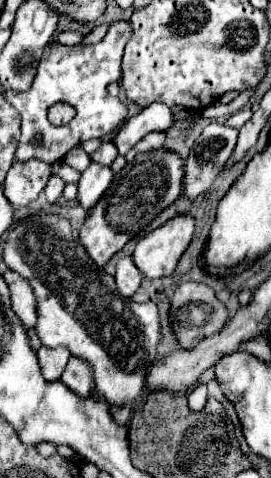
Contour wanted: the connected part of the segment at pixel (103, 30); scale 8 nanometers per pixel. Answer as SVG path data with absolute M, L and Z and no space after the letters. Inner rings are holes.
M101 24L99 26L95 26L91 32L83 39L81 42L82 45L89 45L93 43L99 42L107 33L111 25L109 24Z

